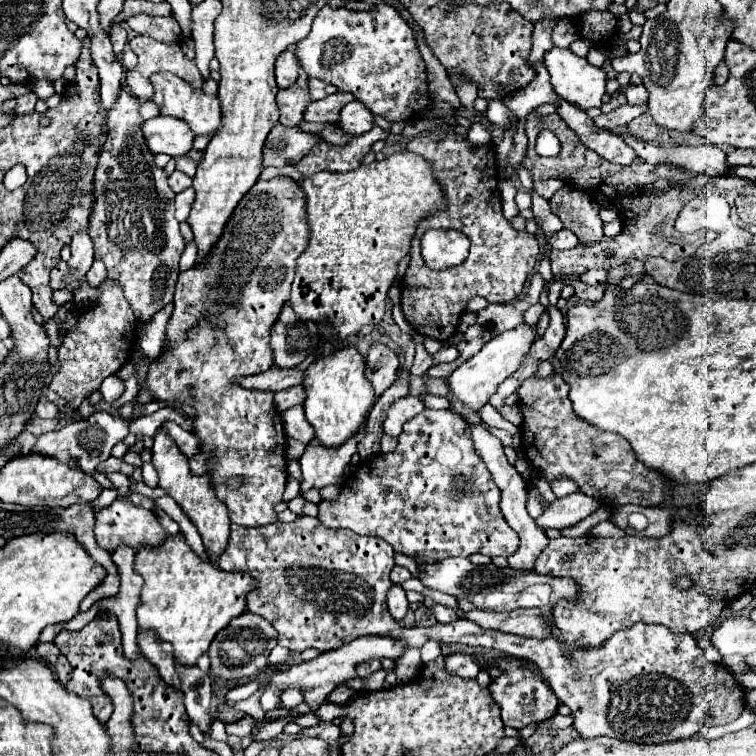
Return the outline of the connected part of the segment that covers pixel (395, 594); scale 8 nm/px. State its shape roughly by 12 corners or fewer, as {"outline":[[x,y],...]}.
{"outline":[[400,586],[388,592],[388,610],[400,620],[408,612],[406,592]]}

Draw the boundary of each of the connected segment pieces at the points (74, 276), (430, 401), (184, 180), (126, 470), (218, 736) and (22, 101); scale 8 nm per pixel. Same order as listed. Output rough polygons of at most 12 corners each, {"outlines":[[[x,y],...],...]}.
{"outlines":[[[88,230],[72,236],[68,288],[76,290],[94,262]],[[420,394],[426,408],[448,408],[442,396]],[[178,170],[168,178],[174,192],[192,186],[192,178]],[[110,456],[98,466],[100,472],[132,476],[134,466]],[[214,719],[210,730],[212,739],[227,742],[225,724]],[[28,92],[16,100],[16,116],[34,112],[36,94]]]}

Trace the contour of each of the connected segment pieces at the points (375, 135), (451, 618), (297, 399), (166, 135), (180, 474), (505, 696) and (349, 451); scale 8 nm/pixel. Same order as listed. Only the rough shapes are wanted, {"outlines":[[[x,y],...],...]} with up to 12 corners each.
{"outlines":[[[374,124],[344,146],[320,140],[294,168],[322,170],[356,170],[372,144],[390,132]],[[430,598],[424,600],[440,624],[452,624],[458,614]],[[302,386],[276,392],[278,410],[302,404],[306,392]],[[168,116],[142,122],[152,154],[182,156],[192,148],[188,124]],[[160,428],[152,464],[158,486],[198,528],[210,558],[230,538],[230,520],[208,482]],[[516,656],[498,658],[488,690],[520,730],[552,718],[560,700]],[[364,430],[336,450],[312,440],[300,458],[300,492],[344,484]]]}

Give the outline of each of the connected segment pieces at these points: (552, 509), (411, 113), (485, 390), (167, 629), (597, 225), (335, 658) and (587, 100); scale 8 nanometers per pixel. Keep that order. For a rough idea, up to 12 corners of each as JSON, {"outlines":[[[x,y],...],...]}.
{"outlines":[[[576,492],[550,504],[540,530],[568,528],[590,516],[600,502]],[[390,4],[322,8],[294,46],[308,76],[390,122],[430,106]],[[536,330],[494,336],[448,378],[452,398],[480,408],[522,364]],[[182,534],[140,548],[138,630],[194,666],[256,586]],[[562,186],[550,208],[590,246],[604,238],[598,204]],[[362,636],[310,662],[278,670],[260,696],[276,710],[286,688],[298,688],[316,710],[356,664],[396,658],[400,642]],[[568,48],[544,54],[560,98],[586,110],[602,104],[606,74]]]}

